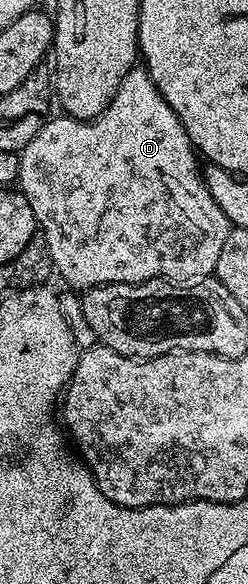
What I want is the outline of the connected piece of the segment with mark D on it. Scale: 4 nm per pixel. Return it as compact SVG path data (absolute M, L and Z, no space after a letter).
M134 66L121 79L115 98L107 106L107 110L103 110L103 114L99 114L94 120L76 120L74 116L64 114L57 114L46 120L43 130L39 130L39 134L35 134L35 138L31 138L31 142L27 142L27 146L19 153L17 180L20 192L27 198L27 202L31 202L31 210L37 219L39 232L46 238L56 275L61 275L69 283L66 285L73 290L84 290L104 284L142 284L158 278L170 282L196 282L212 277L231 225L223 210L215 206L215 198L211 198L207 190L203 168L200 163L197 165L197 160L199 161L199 153L193 147L187 130L183 130L183 122L179 122L175 110L167 106L163 94L159 94L155 82L151 82L149 71L143 66Z

